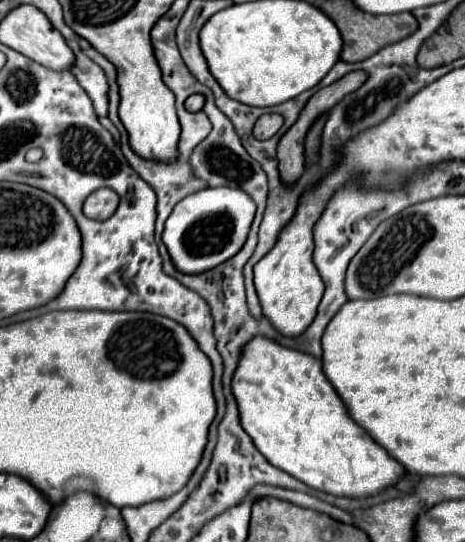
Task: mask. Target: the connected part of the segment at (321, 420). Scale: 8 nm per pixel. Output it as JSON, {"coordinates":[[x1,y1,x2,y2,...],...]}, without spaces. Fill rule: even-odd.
{"coordinates":[[252,338,232,378,240,424,264,458,314,490,334,496,370,496,394,484,404,468,378,446,346,412,322,372,322,360,284,348,270,338]]}

